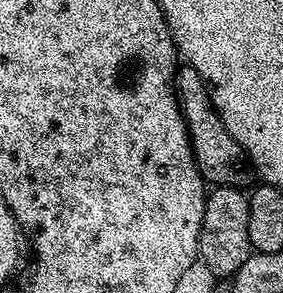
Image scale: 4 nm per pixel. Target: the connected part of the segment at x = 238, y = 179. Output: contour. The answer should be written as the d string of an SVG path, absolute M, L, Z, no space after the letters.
M188 65L178 66L176 77L177 93L181 101L181 112L185 114L185 124L189 130L189 144L193 146L193 156L197 168L206 184L219 187L244 188L245 182L251 175L251 167L241 146L227 133L219 113L213 107L209 96L209 88L195 73L195 69Z

